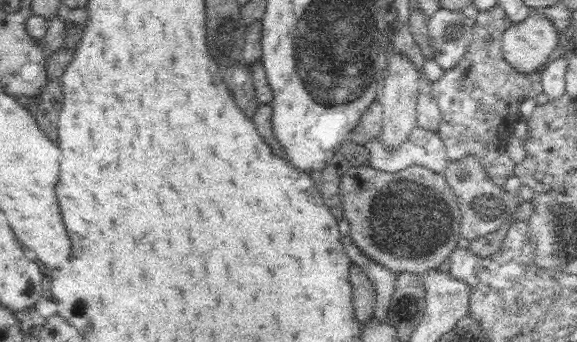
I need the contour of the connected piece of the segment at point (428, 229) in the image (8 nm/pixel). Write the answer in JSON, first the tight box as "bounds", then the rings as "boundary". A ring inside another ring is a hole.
{"bounds":[339,164,461,276],"boundary":[[[363,164],[349,168],[341,176],[339,190],[343,202],[343,218],[349,220],[349,236],[353,244],[357,244],[365,256],[387,268],[391,274],[407,272],[421,276],[427,270],[435,270],[447,262],[453,248],[457,248],[457,240],[461,238],[461,210],[443,174],[437,174],[425,166],[409,166],[401,172],[387,174],[371,168],[369,164]]]}

